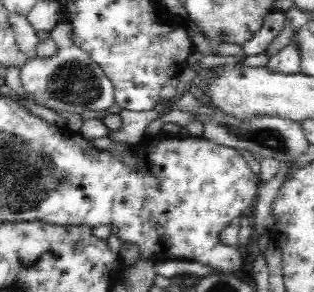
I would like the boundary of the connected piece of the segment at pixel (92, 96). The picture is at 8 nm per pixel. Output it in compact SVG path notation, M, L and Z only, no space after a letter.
M59 20L59 24L50 32L58 51L49 58L29 59L19 72L19 83L37 104L55 111L69 112L72 117L79 110L105 110L113 104L113 83L107 79L99 65L91 60L85 51L72 41L72 29L68 20Z

